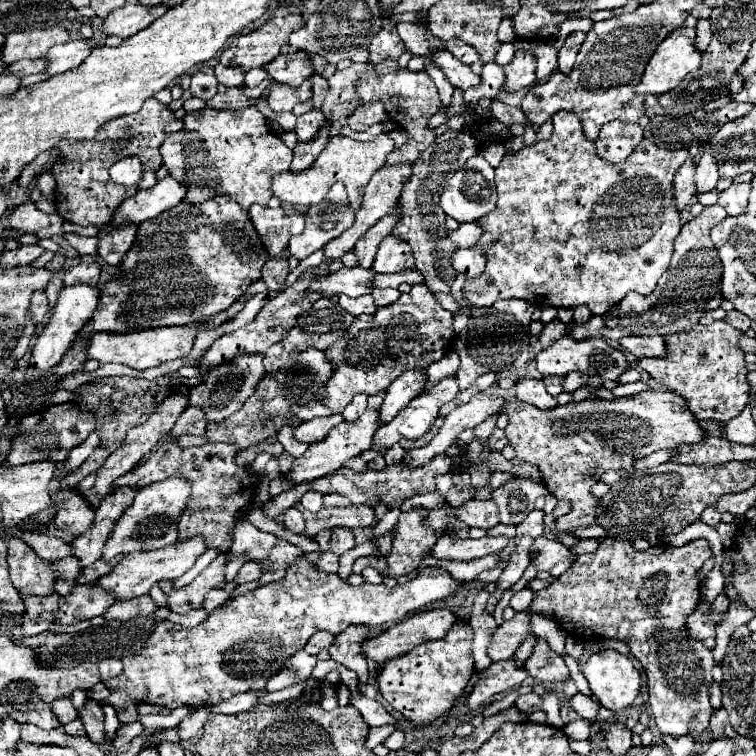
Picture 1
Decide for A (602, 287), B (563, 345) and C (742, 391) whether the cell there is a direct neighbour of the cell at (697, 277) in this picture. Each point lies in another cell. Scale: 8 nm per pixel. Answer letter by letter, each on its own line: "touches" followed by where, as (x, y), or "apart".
A: touches (626, 297)
B: touches (586, 338)
C: touches (682, 330)

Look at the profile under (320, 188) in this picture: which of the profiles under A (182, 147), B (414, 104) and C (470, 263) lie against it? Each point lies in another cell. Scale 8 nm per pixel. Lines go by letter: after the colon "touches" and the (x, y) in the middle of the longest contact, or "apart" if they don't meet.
A: touches (273, 176)
B: touches (387, 155)
C: apart

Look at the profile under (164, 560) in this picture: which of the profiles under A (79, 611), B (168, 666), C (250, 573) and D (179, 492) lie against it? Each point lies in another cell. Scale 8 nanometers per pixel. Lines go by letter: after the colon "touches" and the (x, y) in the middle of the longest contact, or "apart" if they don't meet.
A: touches (106, 589)
B: apart
C: apart
D: touches (149, 549)

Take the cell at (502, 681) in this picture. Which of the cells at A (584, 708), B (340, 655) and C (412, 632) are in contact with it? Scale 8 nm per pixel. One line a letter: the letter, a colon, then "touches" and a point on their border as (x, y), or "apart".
A: apart
B: apart
C: apart

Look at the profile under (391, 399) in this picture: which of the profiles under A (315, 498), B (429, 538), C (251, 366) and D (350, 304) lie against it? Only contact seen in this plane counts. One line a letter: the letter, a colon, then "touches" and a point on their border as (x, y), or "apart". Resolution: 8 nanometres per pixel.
A: apart
B: apart
C: apart
D: apart

